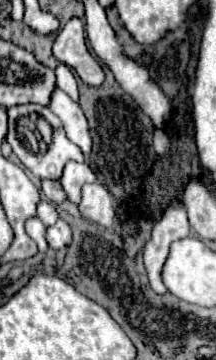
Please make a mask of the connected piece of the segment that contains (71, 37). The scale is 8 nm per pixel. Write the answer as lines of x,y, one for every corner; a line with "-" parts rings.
71,18
57,34
53,44
53,56
73,68
83,82
91,86
101,86
105,80
101,64
87,50
85,28
79,18

